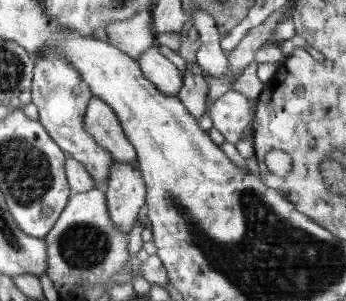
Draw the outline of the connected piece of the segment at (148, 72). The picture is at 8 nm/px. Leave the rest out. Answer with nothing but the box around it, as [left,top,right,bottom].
[137,46,183,96]

